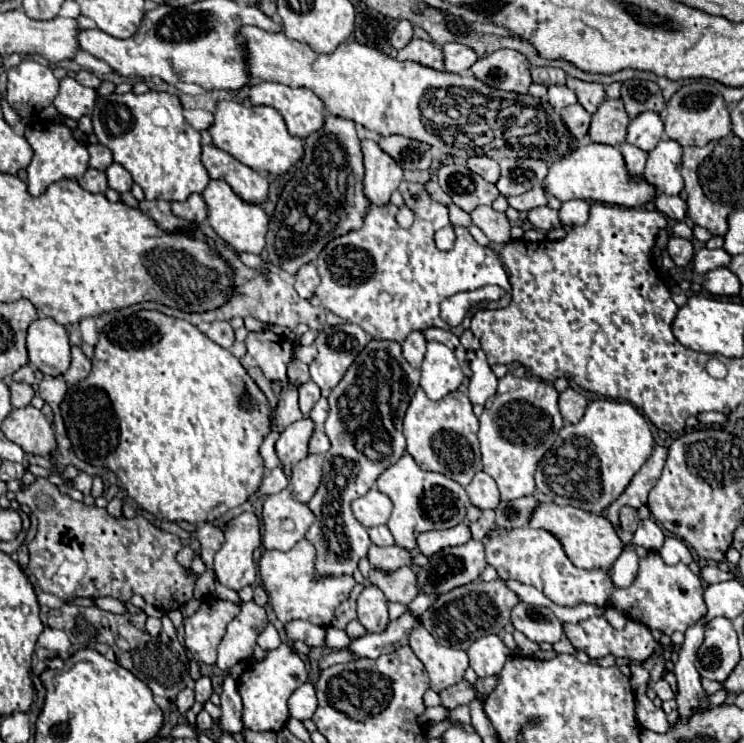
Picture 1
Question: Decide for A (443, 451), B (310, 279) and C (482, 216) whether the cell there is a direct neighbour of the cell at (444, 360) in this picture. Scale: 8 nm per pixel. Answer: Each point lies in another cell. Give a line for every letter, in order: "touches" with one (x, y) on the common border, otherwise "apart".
A: touches (437, 399)
B: apart
C: apart

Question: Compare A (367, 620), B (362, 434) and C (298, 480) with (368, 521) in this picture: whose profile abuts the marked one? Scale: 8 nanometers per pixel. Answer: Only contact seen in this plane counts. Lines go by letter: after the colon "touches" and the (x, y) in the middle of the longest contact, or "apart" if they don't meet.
A: apart
B: touches (352, 510)
C: apart

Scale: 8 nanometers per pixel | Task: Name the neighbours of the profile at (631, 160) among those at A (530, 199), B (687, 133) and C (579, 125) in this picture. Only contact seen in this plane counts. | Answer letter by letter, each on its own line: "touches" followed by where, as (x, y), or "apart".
A: apart
B: apart
C: apart

